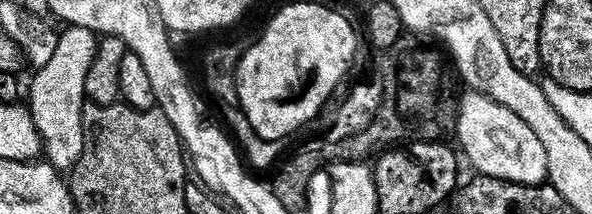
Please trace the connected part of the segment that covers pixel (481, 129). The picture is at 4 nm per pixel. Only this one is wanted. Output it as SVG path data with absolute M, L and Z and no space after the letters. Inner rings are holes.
M470 90L465 97L461 97L458 106L458 117L455 122L455 133L459 135L462 152L466 153L470 163L477 169L480 176L499 178L501 181L515 182L517 185L535 186L544 184L548 180L547 151L543 143L527 123L508 111L498 101L488 94L478 90Z

